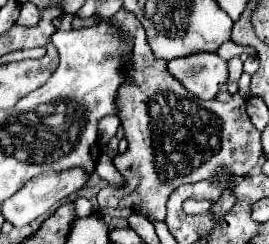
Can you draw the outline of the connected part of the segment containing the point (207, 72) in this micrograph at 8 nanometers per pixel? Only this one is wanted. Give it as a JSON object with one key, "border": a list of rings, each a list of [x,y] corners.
{"border":[[[211,52],[177,58],[171,60],[167,66],[169,72],[201,100],[213,100],[221,84],[227,82],[227,62]]]}

